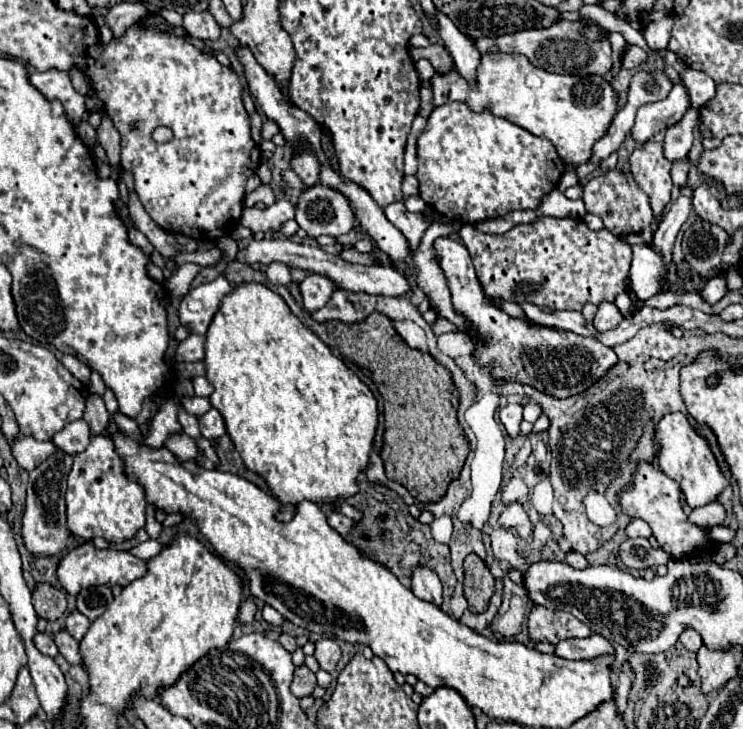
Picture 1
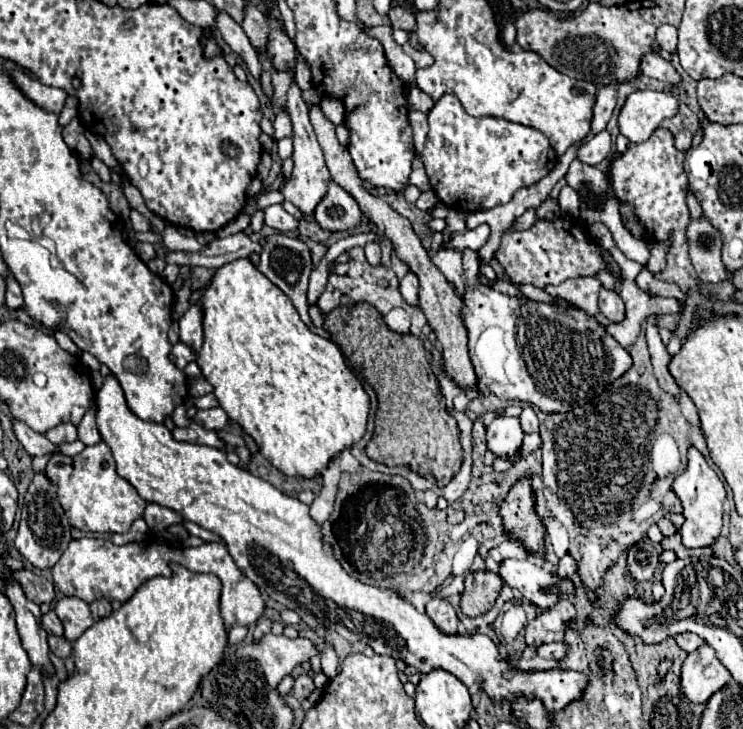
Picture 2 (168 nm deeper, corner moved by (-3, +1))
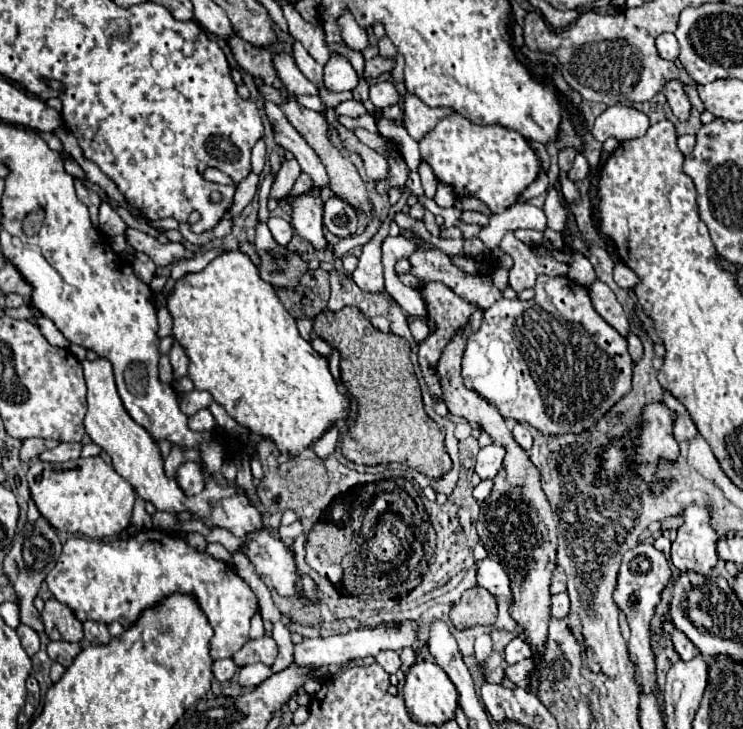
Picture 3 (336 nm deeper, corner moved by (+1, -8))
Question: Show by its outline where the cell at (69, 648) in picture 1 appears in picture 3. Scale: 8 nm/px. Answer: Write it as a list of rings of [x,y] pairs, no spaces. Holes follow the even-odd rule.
[[[41,517],[35,525],[27,523],[25,529],[15,535],[15,541],[13,541],[13,545],[11,545],[11,549],[3,561],[5,577],[9,577],[9,583],[13,585],[15,595],[17,595],[21,623],[29,625],[37,633],[43,631],[43,621],[41,621],[39,611],[33,605],[33,599],[35,599],[41,583],[45,581],[47,573],[55,567],[55,557],[59,557],[59,553],[61,553],[61,541],[59,541],[55,529],[49,525],[49,521]]]

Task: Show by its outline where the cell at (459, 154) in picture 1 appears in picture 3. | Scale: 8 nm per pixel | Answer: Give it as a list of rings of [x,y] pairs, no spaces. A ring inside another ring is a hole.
[[[459,113],[445,117],[421,141],[421,157],[427,161],[439,181],[453,185],[455,195],[475,195],[491,207],[493,213],[503,213],[511,207],[521,191],[539,175],[539,159],[527,139],[501,125],[475,125]]]

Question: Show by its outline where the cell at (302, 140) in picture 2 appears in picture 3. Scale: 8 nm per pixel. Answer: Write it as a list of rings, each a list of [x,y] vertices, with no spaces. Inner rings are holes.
[[[303,195],[297,197],[293,203],[291,225],[299,237],[307,239],[317,251],[327,251],[329,243],[323,233],[323,205],[319,197]]]

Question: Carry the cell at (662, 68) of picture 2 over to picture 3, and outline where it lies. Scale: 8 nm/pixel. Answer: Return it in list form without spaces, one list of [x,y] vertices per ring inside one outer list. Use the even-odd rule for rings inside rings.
[[[669,81],[665,87],[663,87],[663,93],[667,97],[667,103],[673,111],[673,115],[679,119],[679,121],[687,121],[689,119],[689,113],[691,113],[691,103],[683,91],[683,85],[681,81]]]

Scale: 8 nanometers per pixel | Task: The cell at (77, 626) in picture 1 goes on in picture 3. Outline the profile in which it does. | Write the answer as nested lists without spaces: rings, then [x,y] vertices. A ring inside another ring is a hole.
[[[51,597],[45,601],[45,607],[41,611],[41,619],[45,625],[45,633],[49,635],[51,641],[71,641],[71,643],[83,641],[81,623],[75,619],[71,609],[67,609],[57,599]]]

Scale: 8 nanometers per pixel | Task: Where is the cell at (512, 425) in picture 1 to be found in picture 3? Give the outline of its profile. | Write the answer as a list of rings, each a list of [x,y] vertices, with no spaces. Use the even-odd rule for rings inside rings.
[[[491,443],[479,451],[477,463],[475,463],[475,473],[481,479],[493,479],[495,473],[501,469],[501,463],[503,463],[503,449],[499,449],[499,445]]]

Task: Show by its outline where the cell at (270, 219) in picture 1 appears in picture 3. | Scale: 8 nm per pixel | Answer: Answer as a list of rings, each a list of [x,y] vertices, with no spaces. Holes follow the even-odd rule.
[[[271,217],[271,219],[267,221],[267,225],[269,225],[269,231],[271,231],[273,239],[275,239],[279,245],[287,245],[287,243],[291,241],[293,229],[291,229],[291,225],[289,225],[285,219],[281,219],[281,217]]]

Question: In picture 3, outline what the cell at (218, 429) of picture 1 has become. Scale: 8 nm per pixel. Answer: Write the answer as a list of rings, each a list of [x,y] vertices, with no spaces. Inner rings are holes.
[[[201,409],[189,417],[189,429],[193,431],[211,431],[215,427],[217,427],[217,421],[209,409]]]

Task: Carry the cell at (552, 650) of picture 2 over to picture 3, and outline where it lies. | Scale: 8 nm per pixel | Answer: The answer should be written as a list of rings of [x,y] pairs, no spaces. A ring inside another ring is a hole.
[[[525,659],[525,661],[521,661],[521,663],[509,665],[509,667],[505,669],[505,677],[507,677],[509,681],[513,681],[517,687],[525,687],[525,679],[529,677],[531,669],[533,669],[533,661],[531,661],[531,659]]]

